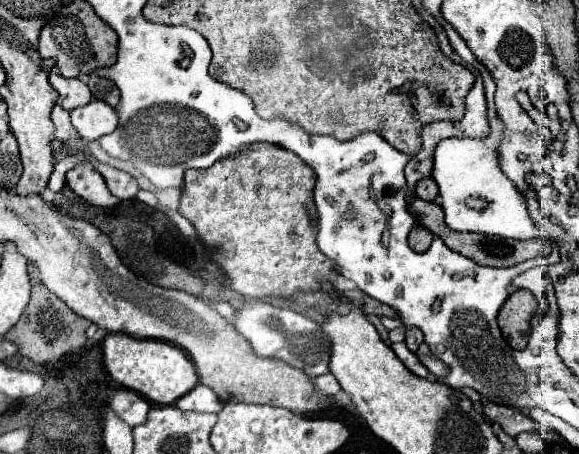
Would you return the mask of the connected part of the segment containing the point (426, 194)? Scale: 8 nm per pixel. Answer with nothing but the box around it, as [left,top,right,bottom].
[416,177,438,201]

